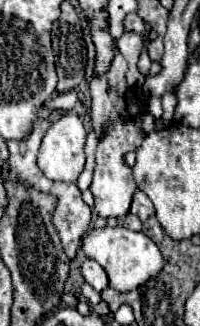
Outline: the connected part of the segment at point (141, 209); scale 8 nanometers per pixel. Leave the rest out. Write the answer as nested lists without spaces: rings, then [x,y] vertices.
[[[136,191],[136,193],[134,193],[130,213],[138,215],[140,221],[146,221],[150,215],[154,215],[154,205],[152,205],[152,201],[148,199],[146,193],[142,193],[142,191]]]

